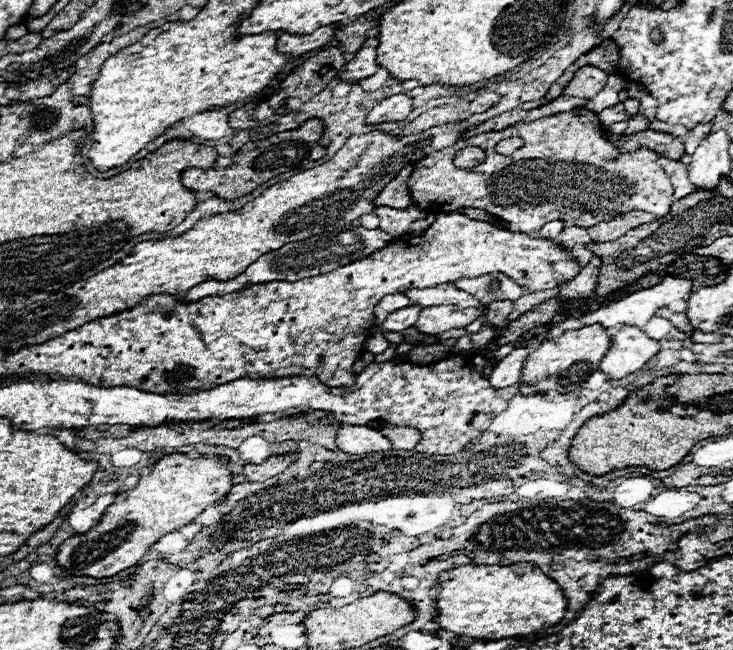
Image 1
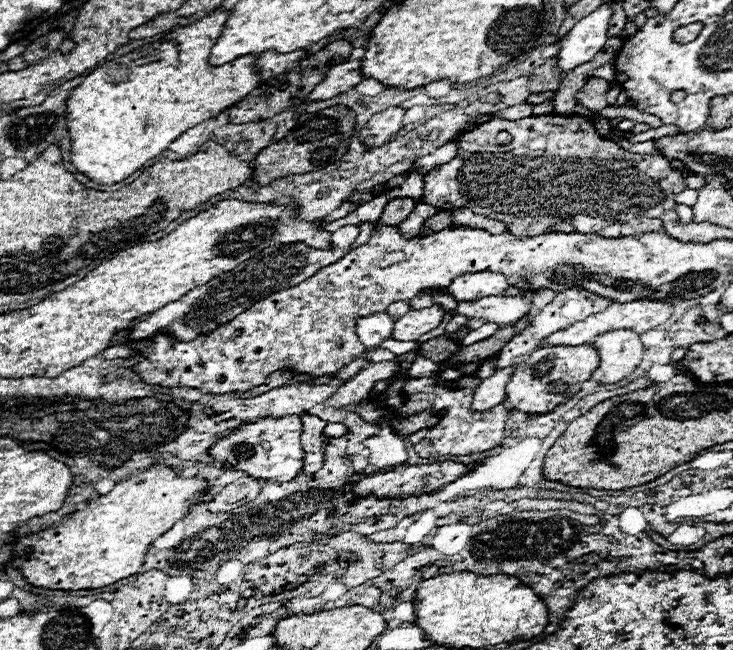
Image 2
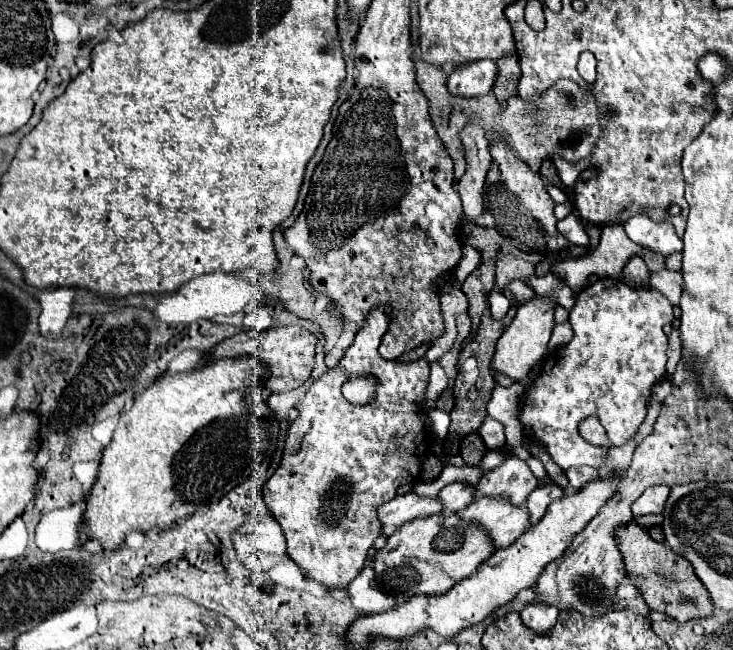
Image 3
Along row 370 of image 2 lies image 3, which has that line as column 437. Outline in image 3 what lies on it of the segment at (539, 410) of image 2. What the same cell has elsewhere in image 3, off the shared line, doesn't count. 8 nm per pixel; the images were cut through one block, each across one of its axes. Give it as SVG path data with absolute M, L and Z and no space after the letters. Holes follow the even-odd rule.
M424 516L402 524L376 554L376 582L388 594L444 594L468 578L494 554L494 542L480 524L466 524L458 516Z

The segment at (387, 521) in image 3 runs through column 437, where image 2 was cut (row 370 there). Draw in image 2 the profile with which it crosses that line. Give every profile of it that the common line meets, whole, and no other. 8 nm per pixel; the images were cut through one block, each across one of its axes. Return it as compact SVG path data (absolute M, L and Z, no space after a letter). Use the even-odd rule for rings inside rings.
M508 366L508 368L494 372L490 378L484 378L482 384L476 388L472 410L492 408L492 406L504 402L506 400L506 384L512 378L512 372L514 372L514 366Z

